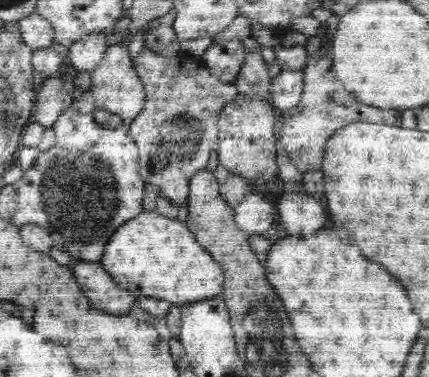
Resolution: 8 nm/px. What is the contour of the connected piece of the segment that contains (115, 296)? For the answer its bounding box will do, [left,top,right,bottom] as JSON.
[71,260,137,315]

